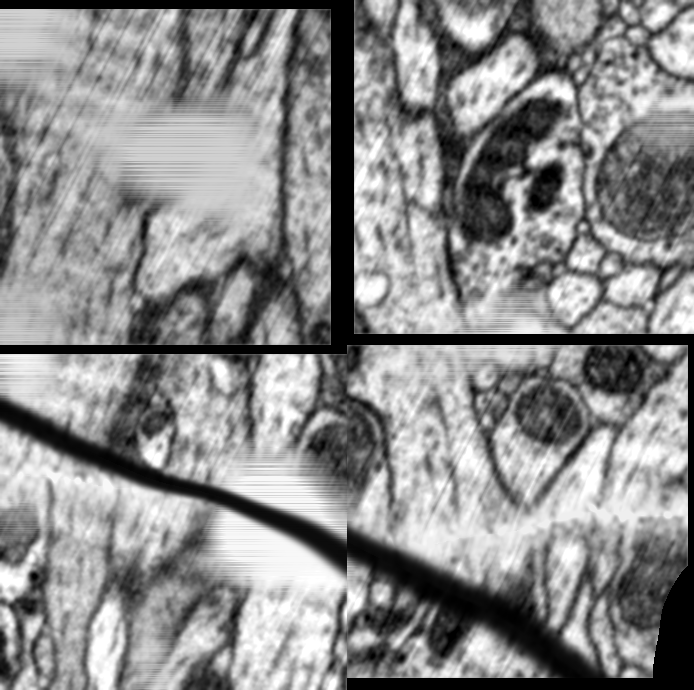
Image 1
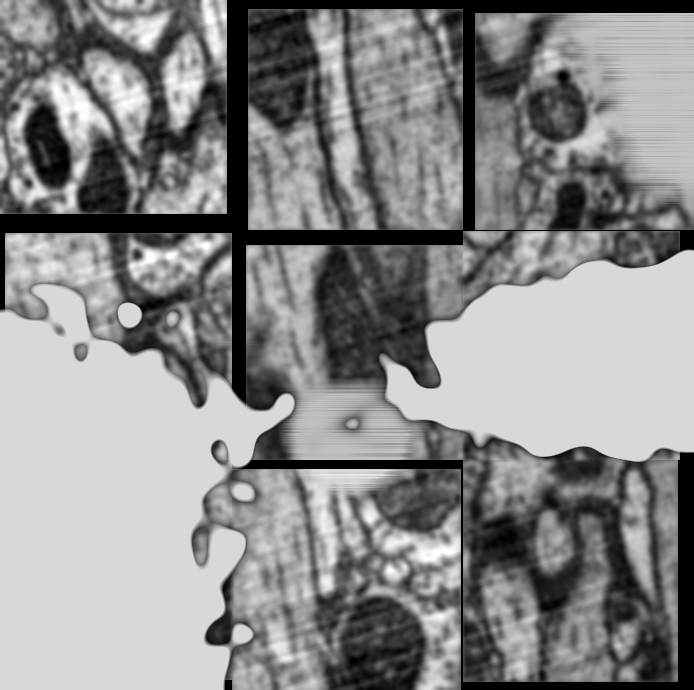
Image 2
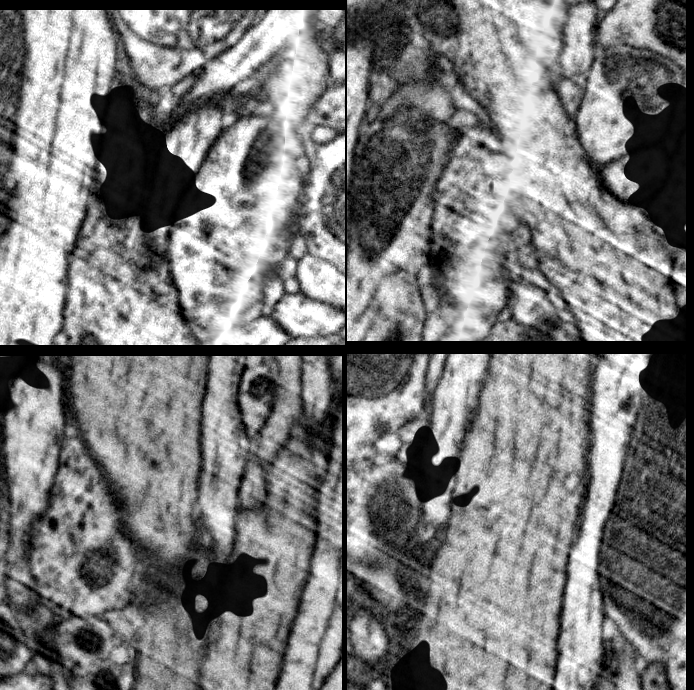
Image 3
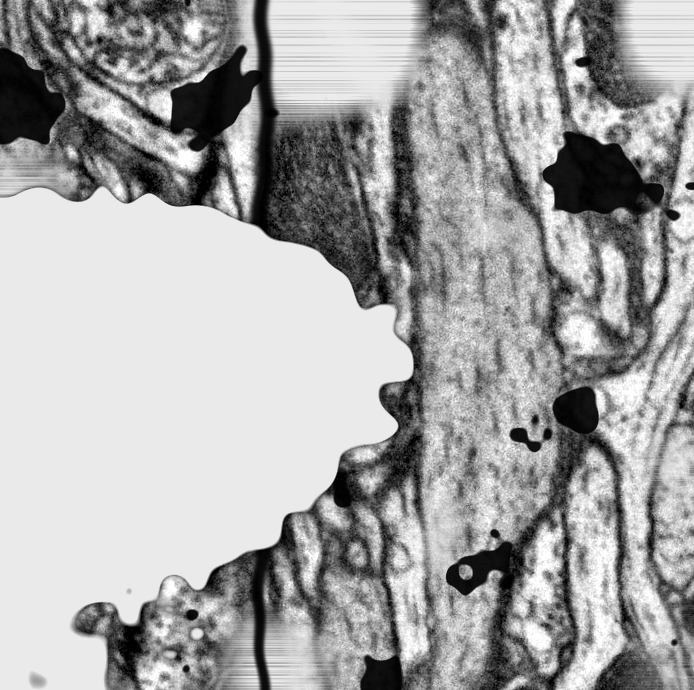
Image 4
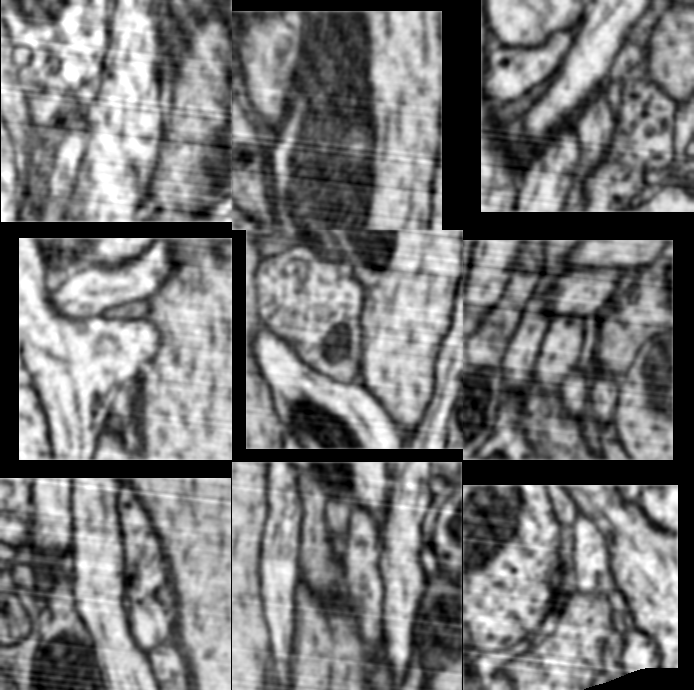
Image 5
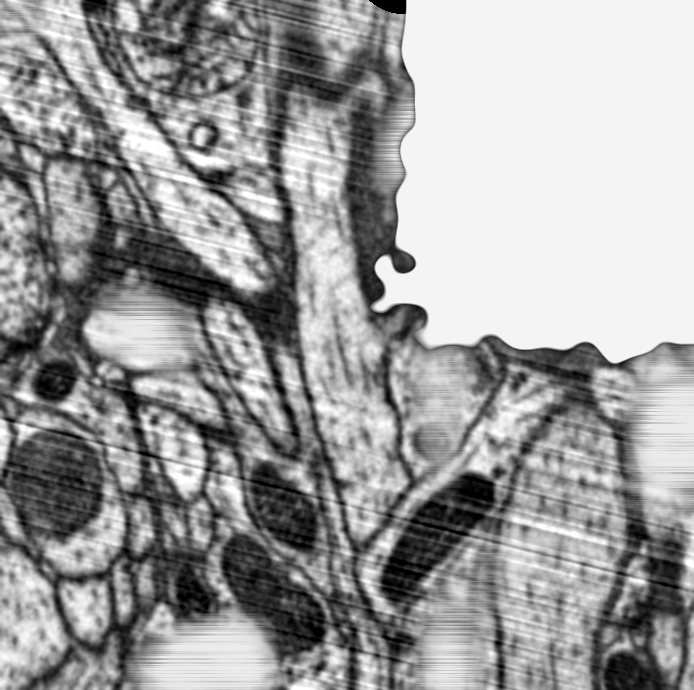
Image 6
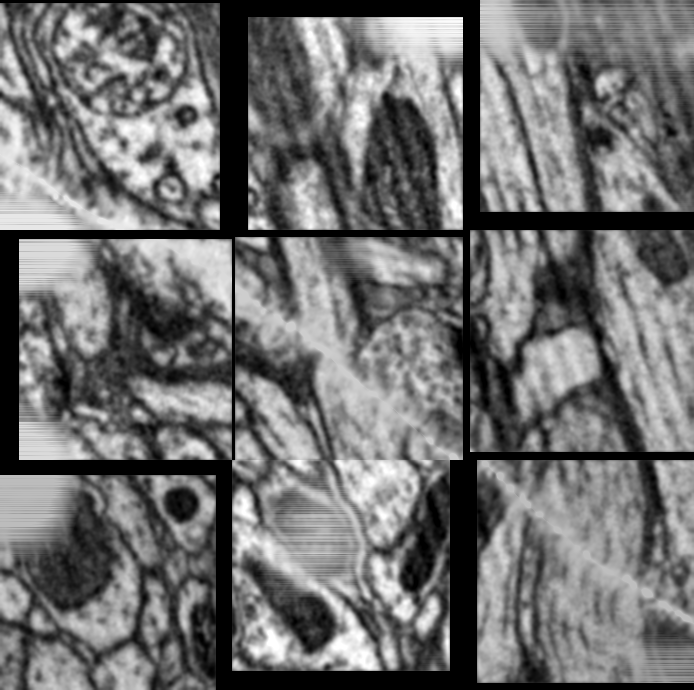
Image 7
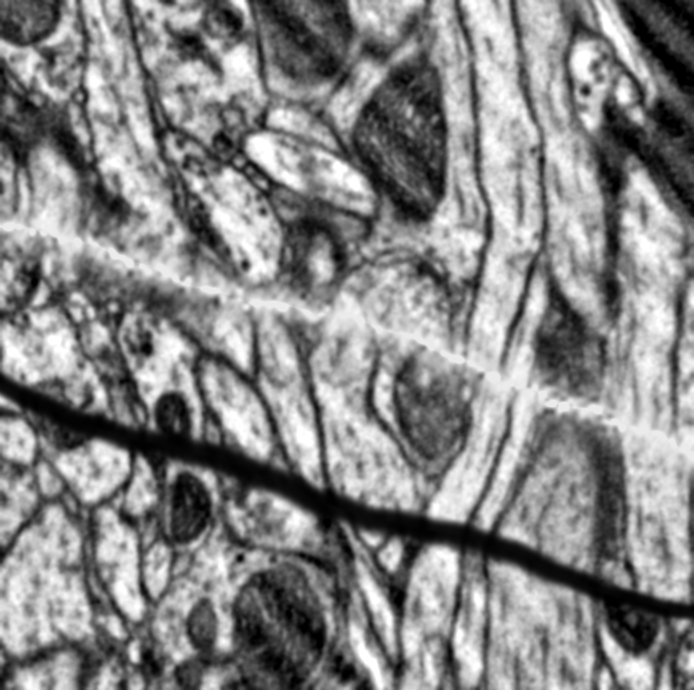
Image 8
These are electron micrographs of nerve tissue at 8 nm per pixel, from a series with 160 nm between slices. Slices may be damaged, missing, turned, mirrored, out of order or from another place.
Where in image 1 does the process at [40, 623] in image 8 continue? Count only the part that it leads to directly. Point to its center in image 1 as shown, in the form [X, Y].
[655, 445]

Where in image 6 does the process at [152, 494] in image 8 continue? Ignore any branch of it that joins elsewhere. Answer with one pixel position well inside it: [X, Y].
[143, 516]

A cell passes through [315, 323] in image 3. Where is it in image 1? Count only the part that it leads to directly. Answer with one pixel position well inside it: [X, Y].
[636, 284]

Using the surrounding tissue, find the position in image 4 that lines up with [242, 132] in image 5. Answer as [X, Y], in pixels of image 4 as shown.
[391, 186]

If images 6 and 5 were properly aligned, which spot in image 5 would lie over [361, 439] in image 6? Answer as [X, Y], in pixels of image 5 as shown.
[411, 343]

